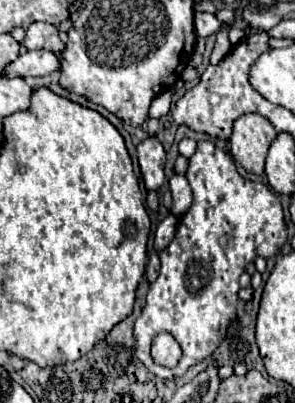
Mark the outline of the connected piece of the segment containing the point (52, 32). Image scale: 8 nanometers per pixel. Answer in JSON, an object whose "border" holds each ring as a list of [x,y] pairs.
{"border":[[[33,22],[27,28],[27,36],[23,40],[23,46],[27,50],[51,50],[51,52],[63,50],[63,42],[59,40],[57,28],[47,22]]]}

